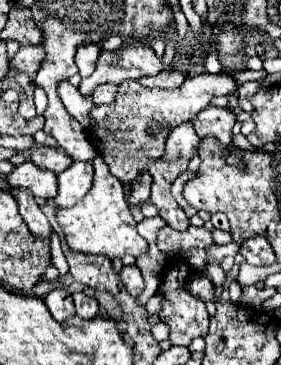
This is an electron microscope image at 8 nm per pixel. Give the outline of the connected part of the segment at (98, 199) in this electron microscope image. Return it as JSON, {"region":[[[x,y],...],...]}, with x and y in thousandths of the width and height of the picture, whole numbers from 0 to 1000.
{"region":[[[359,427],[331,438],[331,466],[338,477],[324,521],[260,570],[203,570],[203,608],[238,652],[246,679],[302,696],[367,696],[395,712],[438,707],[445,696],[509,696],[523,685],[523,663],[488,636],[488,608],[459,581],[431,493],[395,477]]]}

